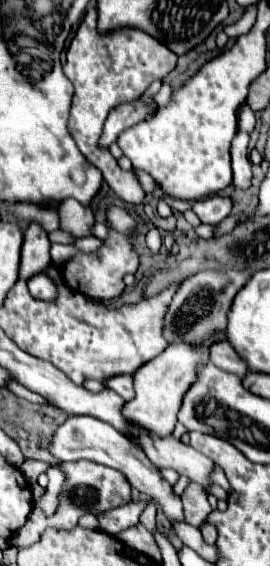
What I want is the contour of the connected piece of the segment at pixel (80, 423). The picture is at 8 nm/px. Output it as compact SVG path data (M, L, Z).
M82 415L82 417L68 417L66 423L60 425L58 431L54 433L50 451L60 461L80 461L80 459L86 459L86 461L102 463L102 465L108 465L112 469L122 471L126 475L128 483L134 489L138 489L140 493L148 495L154 503L158 503L162 507L162 511L164 511L164 515L168 517L170 523L184 521L182 501L180 501L180 497L176 497L172 493L172 485L166 479L162 479L158 467L152 465L152 461L148 461L148 457L142 451L132 449L132 445L128 445L128 439L122 437L112 425L106 425L104 421L98 421L98 419L86 417L86 415Z

